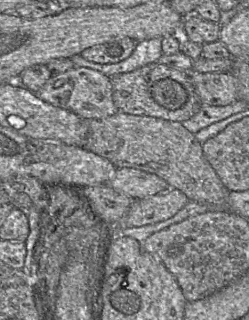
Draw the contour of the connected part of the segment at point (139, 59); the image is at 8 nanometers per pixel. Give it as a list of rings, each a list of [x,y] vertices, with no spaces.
[[[158,37],[137,42],[134,51],[127,59],[112,64],[90,62],[84,59],[81,54],[74,55],[70,59],[75,67],[90,68],[110,78],[114,75],[132,72],[145,65],[158,62],[163,55],[161,44],[162,38]]]

